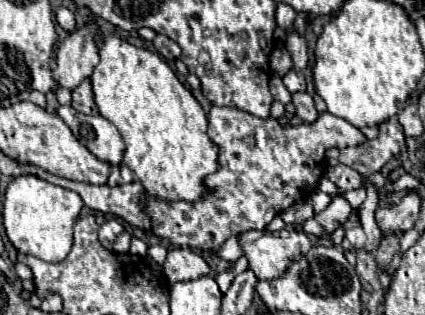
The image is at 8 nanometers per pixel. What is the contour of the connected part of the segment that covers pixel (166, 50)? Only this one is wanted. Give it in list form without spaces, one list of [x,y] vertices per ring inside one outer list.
[[[158,34],[158,36],[156,36],[156,40],[154,40],[152,44],[154,44],[156,52],[158,52],[160,56],[164,56],[170,64],[180,56],[180,46],[178,46],[176,42],[172,42],[168,36]]]

